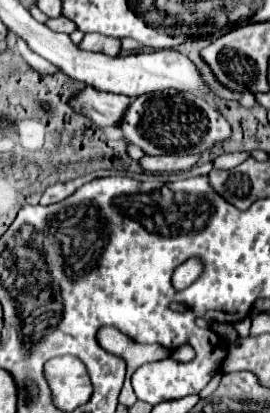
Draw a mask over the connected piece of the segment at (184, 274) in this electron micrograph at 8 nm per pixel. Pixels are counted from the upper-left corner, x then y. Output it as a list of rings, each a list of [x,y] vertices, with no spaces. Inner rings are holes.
[[[188,259],[174,271],[172,285],[176,289],[186,289],[188,285],[192,285],[202,275],[202,271],[204,271],[204,265],[198,259]]]

